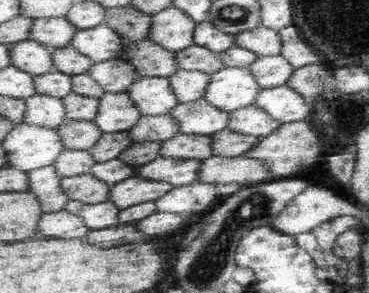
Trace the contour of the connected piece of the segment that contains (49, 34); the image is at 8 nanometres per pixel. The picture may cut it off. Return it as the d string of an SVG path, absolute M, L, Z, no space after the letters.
M68 17L36 18L32 24L31 38L38 44L54 49L62 49L72 44L79 28Z

